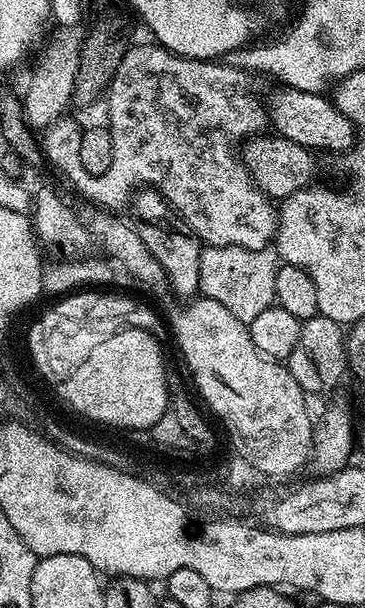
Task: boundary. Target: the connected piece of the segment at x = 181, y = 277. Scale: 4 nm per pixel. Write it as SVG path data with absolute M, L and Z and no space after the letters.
M138 189L133 192L132 203L133 199L133 218L138 222L138 236L140 241L144 241L144 245L148 245L148 253L152 253L156 261L160 261L160 269L164 269L169 290L174 290L182 301L197 296L200 291L200 257L203 248L198 236L178 216L170 202L162 196L161 190Z

